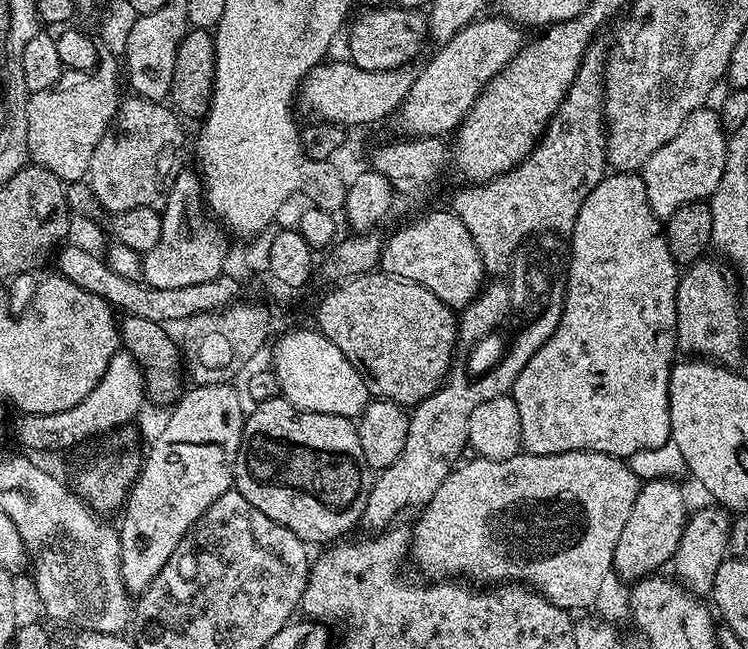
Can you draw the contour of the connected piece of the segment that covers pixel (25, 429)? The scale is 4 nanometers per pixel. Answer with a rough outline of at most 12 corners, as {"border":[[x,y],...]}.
{"border":[[116,353],[94,390],[14,436],[58,452],[125,427],[146,402],[133,357]]}

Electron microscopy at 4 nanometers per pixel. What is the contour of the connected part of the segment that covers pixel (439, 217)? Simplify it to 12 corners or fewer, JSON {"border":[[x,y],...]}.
{"border":[[448,210],[390,240],[391,275],[463,310],[486,283],[470,230]]}

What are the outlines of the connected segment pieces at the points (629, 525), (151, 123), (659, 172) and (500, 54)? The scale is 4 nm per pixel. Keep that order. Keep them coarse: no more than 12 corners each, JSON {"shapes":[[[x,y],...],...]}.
{"shapes":[[[672,478],[641,483],[614,546],[627,582],[659,573],[690,507]],[[135,94],[90,158],[108,214],[159,209],[185,167],[167,103]],[[715,107],[694,110],[642,169],[666,218],[707,201],[729,137]],[[503,15],[439,45],[398,109],[444,138],[526,43]]]}

